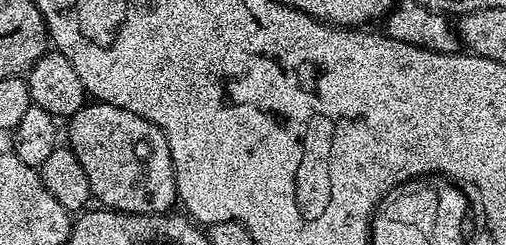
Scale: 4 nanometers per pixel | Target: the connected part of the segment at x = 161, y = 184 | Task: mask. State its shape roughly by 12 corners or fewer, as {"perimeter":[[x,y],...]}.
{"perimeter":[[112,104],[66,143],[102,207],[158,216],[179,191],[165,134]]}

